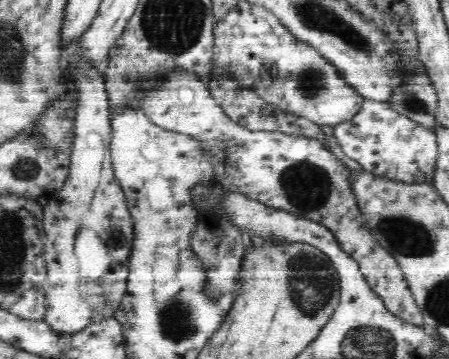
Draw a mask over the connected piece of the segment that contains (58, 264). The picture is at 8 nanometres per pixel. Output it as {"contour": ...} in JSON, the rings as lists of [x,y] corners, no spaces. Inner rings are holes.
{"contour":[[[90,68],[77,81],[80,92],[74,127],[74,143],[68,179],[55,192],[53,202],[44,205],[46,232],[44,257],[47,263],[47,310],[45,323],[59,339],[72,339],[80,331],[114,316],[125,298],[129,284],[129,261],[134,249],[135,219],[127,206],[122,186],[113,172],[108,96],[104,91],[101,71]]]}

